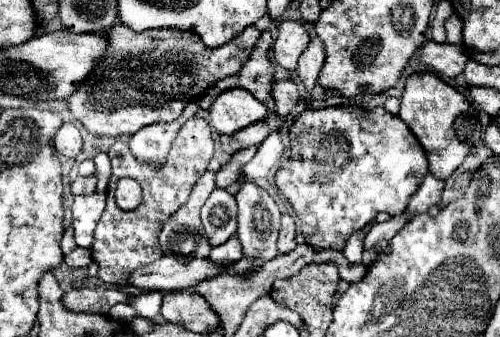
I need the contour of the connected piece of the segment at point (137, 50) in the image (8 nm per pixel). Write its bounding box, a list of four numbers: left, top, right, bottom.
[67,24,261,138]

